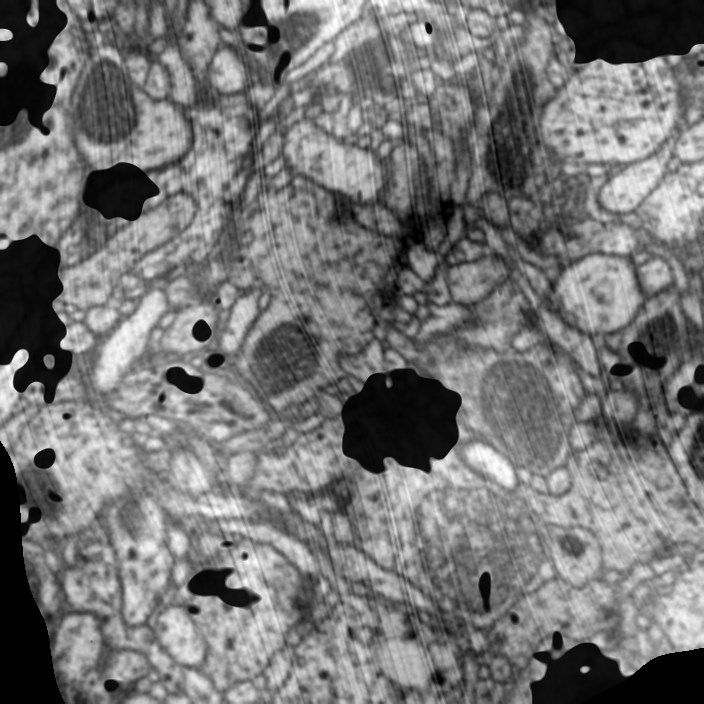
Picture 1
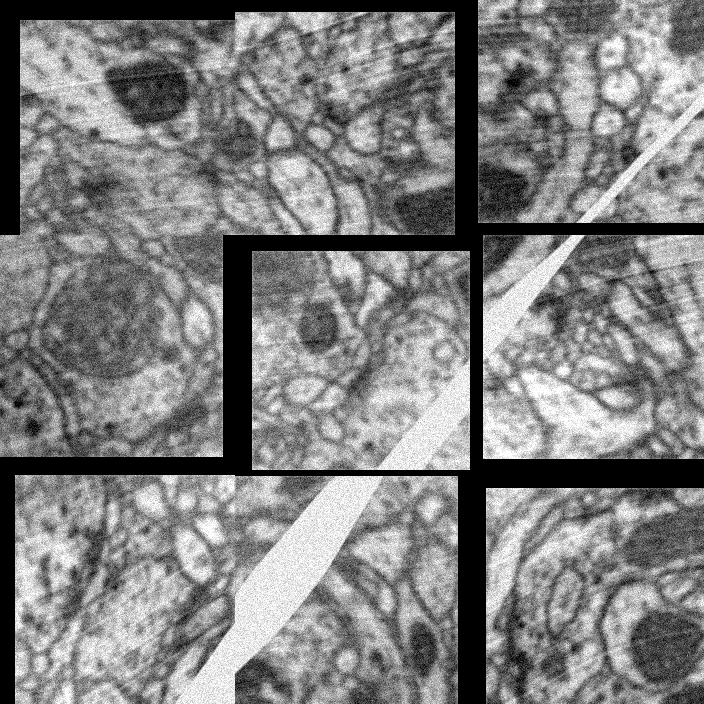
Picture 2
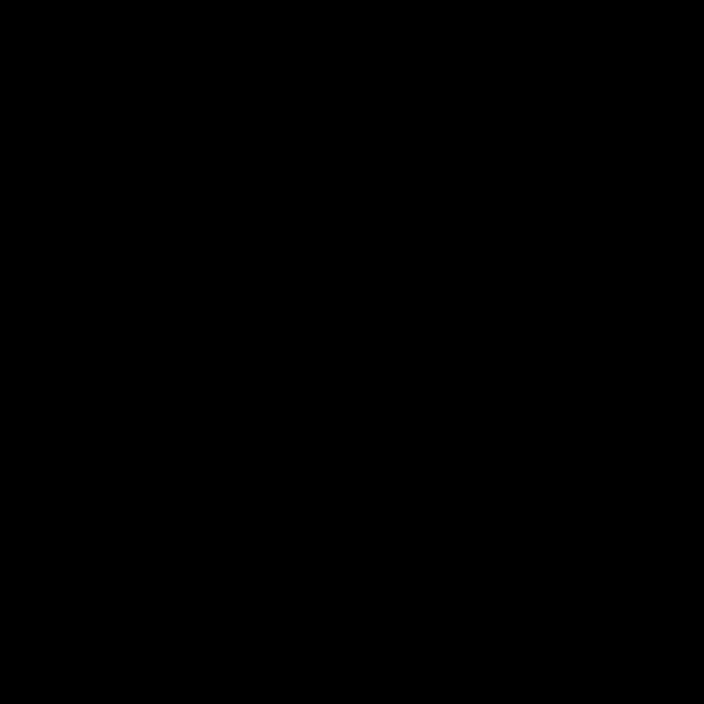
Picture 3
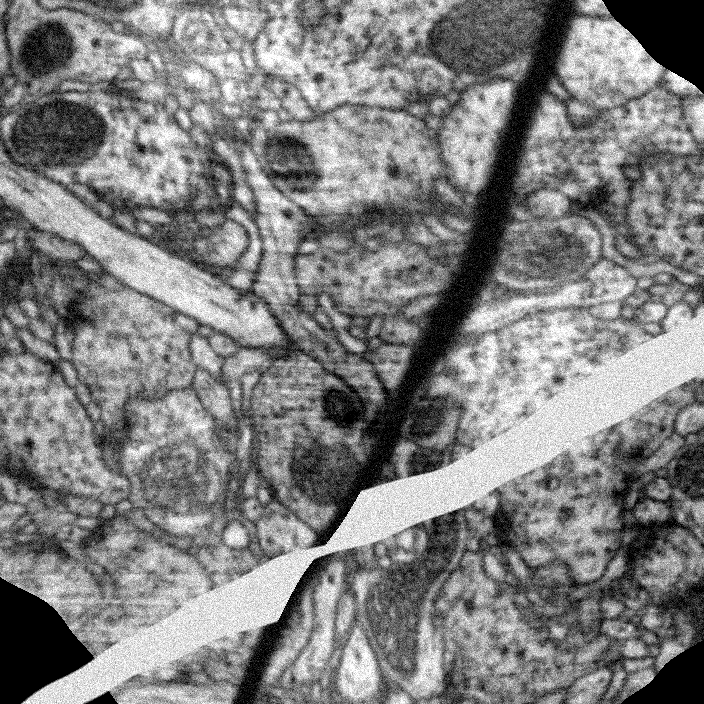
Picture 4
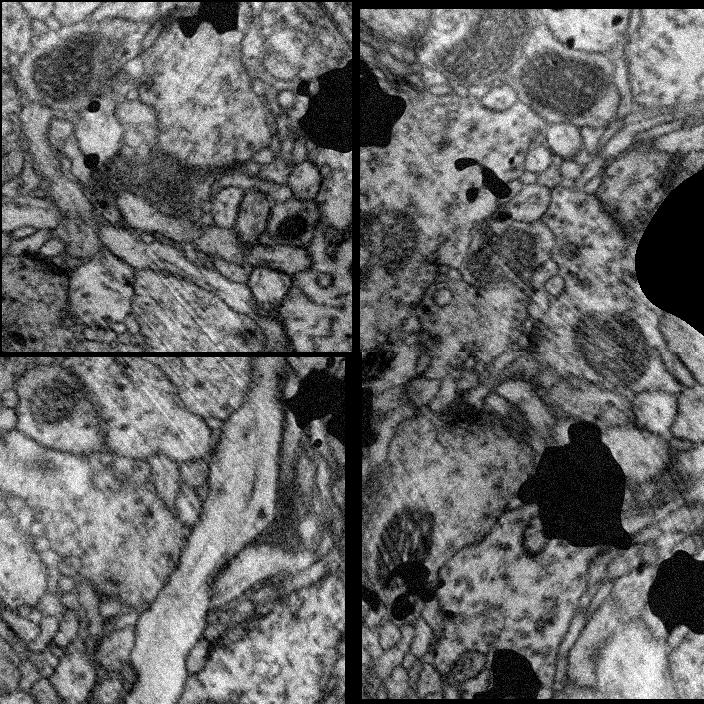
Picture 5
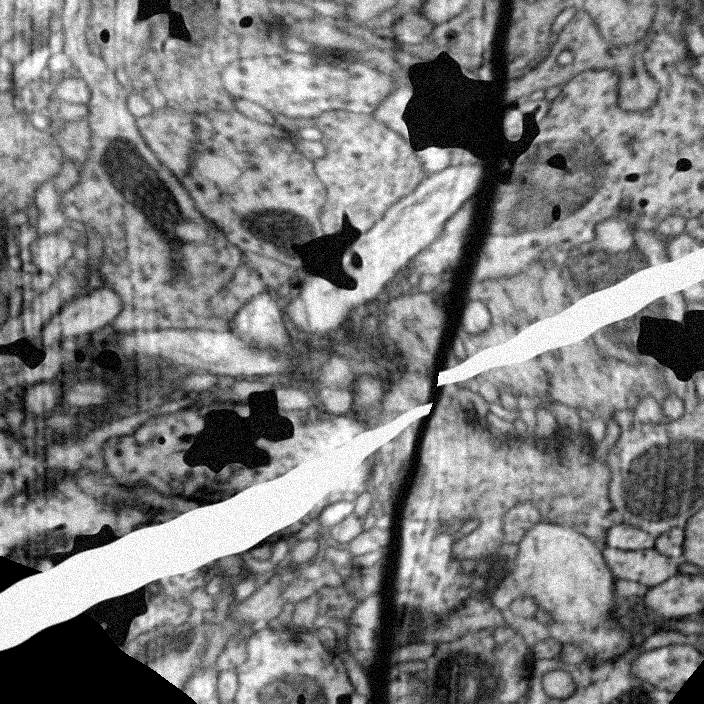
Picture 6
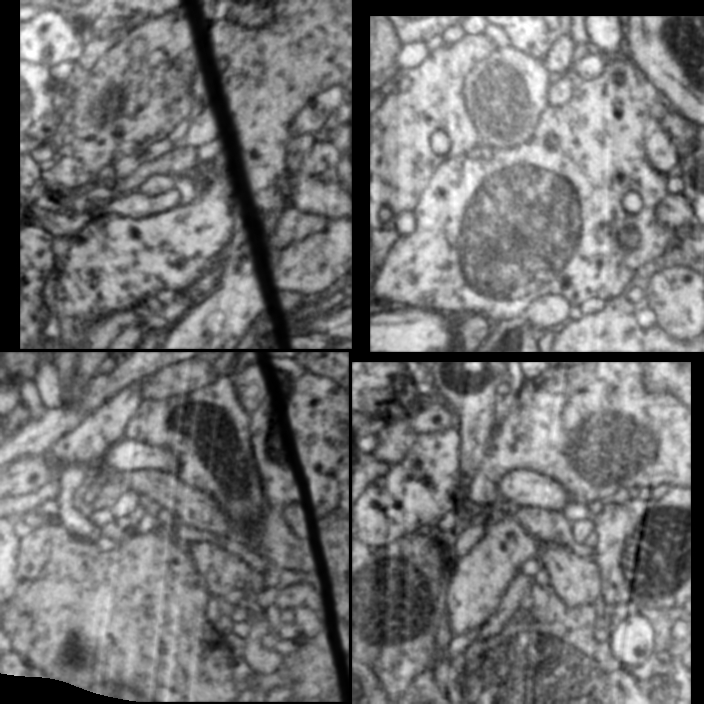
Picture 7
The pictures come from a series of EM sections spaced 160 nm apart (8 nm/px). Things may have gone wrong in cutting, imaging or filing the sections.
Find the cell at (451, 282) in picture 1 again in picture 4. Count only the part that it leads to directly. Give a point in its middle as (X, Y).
(398, 617)

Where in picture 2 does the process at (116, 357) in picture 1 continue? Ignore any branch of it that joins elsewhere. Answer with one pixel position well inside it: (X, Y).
(583, 427)

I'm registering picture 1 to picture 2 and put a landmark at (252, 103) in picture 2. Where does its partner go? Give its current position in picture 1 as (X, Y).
(673, 302)

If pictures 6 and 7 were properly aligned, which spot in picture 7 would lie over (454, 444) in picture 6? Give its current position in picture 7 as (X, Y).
(269, 141)

